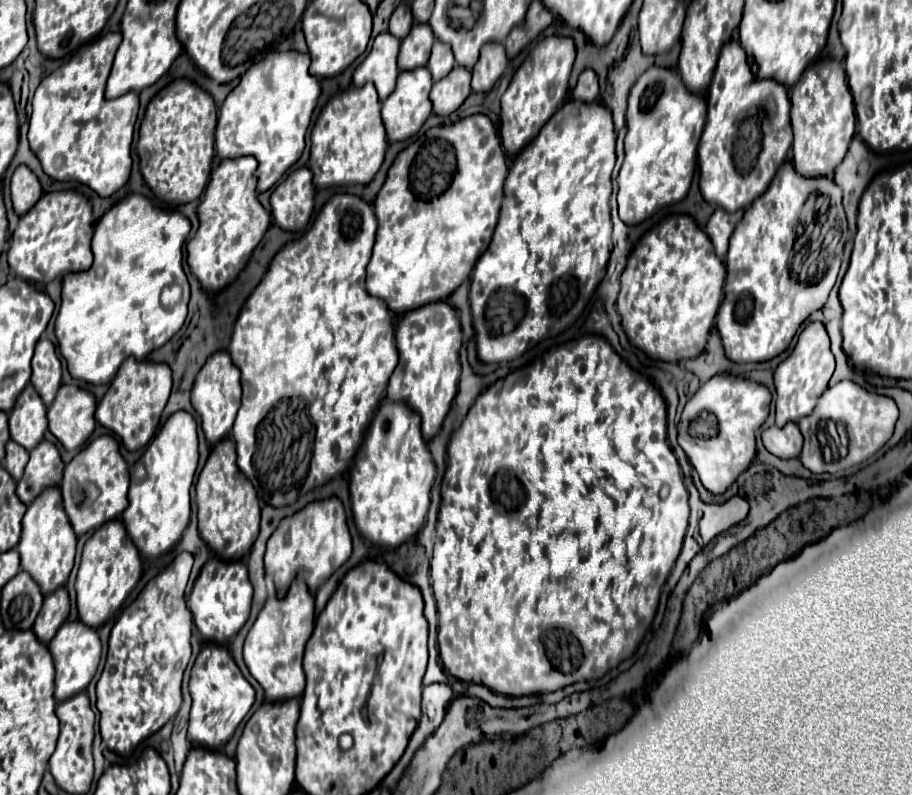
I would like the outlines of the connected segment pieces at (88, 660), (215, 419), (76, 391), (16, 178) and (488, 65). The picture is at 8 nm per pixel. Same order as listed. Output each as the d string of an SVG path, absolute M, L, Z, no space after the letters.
M79 620L65 622L59 628L59 632L55 634L55 638L49 642L49 650L51 650L51 656L55 660L55 670L57 670L57 676L55 676L57 702L63 702L63 700L73 698L75 694L83 692L89 686L91 678L95 676L99 660L101 660L101 640L97 636L97 630L85 626Z
M215 352L207 364L201 368L201 372L197 374L193 392L191 392L191 402L193 408L197 410L197 414L201 416L201 428L205 432L205 438L211 444L217 444L221 440L225 440L225 436L231 432L237 410L241 406L241 372L237 370L237 366L233 366L231 358L227 352Z
M61 386L55 402L47 410L51 434L65 446L75 450L87 442L95 430L95 396L77 386Z
M19 166L11 178L13 210L19 216L23 216L25 212L29 212L37 204L37 200L41 196L43 196L43 190L41 190L37 176L27 166Z
M497 42L485 44L481 48L479 62L473 66L473 80L471 80L473 92L489 92L505 72L507 62L509 60L503 44L497 44Z

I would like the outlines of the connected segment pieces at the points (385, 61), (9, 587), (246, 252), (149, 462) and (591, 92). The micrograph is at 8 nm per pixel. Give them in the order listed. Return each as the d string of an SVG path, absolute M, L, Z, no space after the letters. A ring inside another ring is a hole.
M389 32L379 34L373 42L369 56L355 68L353 86L359 88L367 82L373 82L379 92L379 100L383 102L395 90L395 80L399 76L397 68L399 44L401 42L393 34Z
M19 572L1 590L1 622L7 630L31 630L41 610L43 594L27 572Z
M253 156L223 160L213 170L199 202L199 230L187 242L187 264L207 292L219 292L239 276L271 224L271 214L257 200L255 170L257 160Z
M175 412L163 424L143 454L147 476L135 480L129 488L129 508L123 512L123 524L137 550L145 556L159 556L173 548L191 518L191 484L199 464L197 422L189 412Z
M585 70L579 76L579 82L573 90L573 98L581 102L595 102L599 96L599 84L597 84L597 74L593 70Z

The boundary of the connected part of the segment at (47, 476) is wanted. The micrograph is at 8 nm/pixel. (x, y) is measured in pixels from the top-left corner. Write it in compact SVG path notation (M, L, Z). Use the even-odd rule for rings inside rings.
M43 440L37 448L31 450L29 464L25 468L23 478L17 482L17 496L23 504L29 506L41 490L49 486L59 486L63 478L63 460L59 456L59 450L53 442Z

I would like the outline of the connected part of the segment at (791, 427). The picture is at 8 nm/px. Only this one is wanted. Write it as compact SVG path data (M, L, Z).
M789 422L785 428L771 426L763 432L761 438L763 438L765 448L777 458L789 460L789 458L797 458L801 454L803 436L801 436L797 424L793 424L793 422Z

